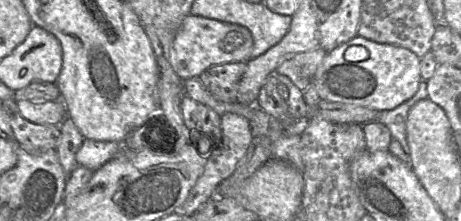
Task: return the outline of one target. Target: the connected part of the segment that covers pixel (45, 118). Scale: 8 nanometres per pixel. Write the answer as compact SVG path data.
M24 99L17 101L17 105L21 116L34 124L60 125L67 116L61 99L44 103Z

